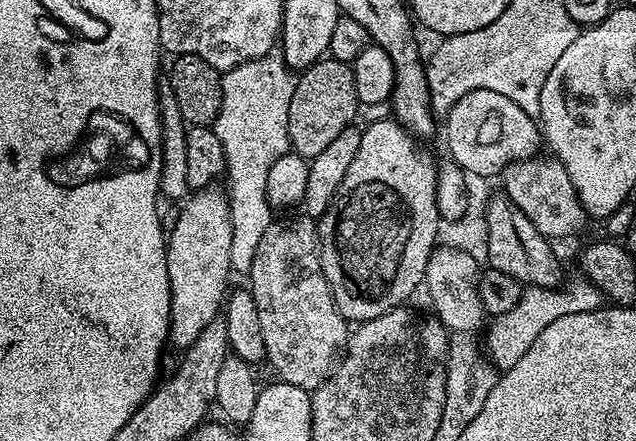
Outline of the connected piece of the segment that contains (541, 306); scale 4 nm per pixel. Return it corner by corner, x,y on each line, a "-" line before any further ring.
586,279
564,284
556,289
524,288
519,303
512,309
490,320
487,330
486,352
490,362
501,371
510,369
527,353
535,343
539,334
551,323
561,319
564,315
589,313
600,308
605,298
598,288

